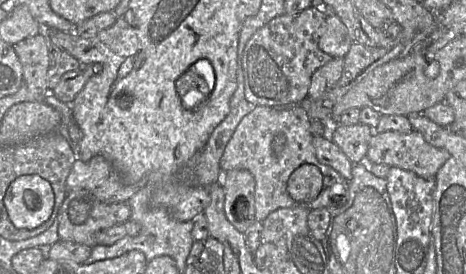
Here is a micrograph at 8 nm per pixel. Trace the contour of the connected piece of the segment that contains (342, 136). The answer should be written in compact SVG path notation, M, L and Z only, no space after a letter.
M337 124L333 131L333 142L342 150L352 164L364 162L373 130L366 124L351 126Z

